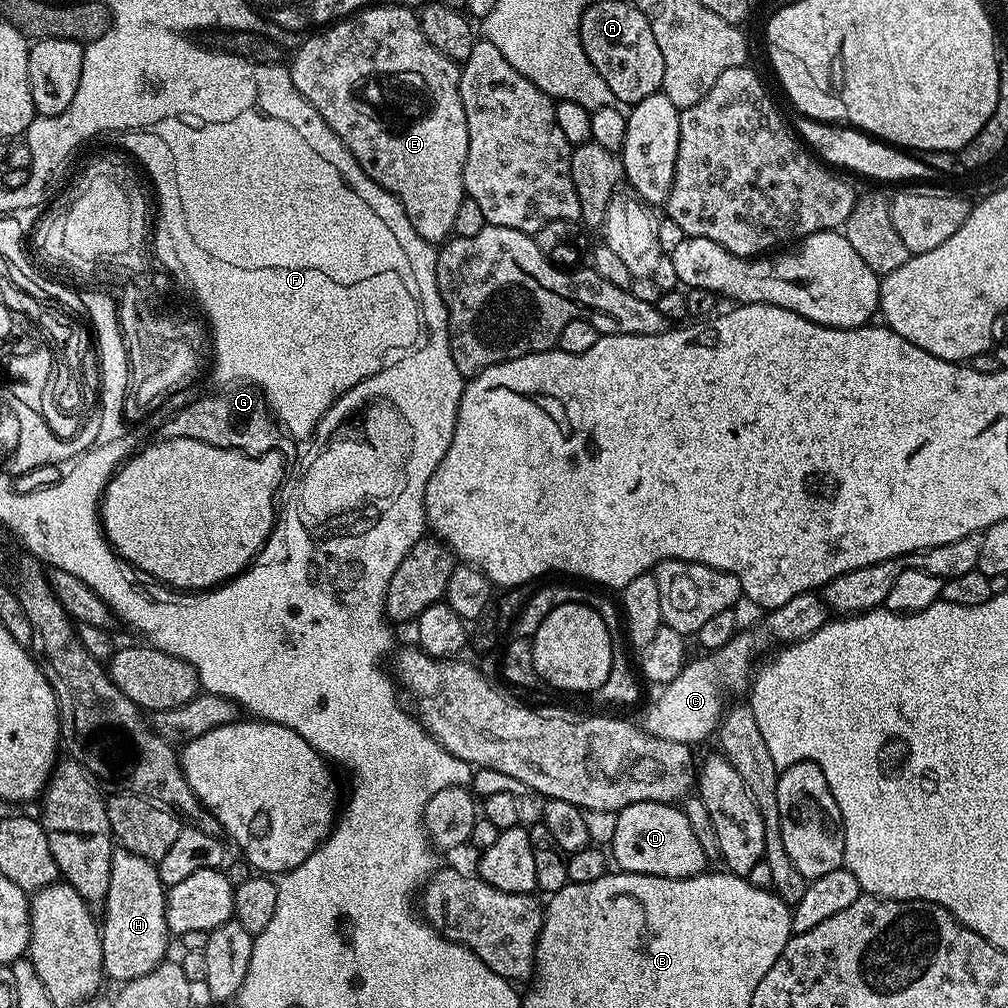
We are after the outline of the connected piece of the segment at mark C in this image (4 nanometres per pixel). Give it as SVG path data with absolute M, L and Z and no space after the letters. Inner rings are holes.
M752 630L737 631L736 636L726 642L726 646L700 654L697 660L689 659L678 678L659 689L660 697L649 706L648 713L644 716L643 731L689 746L696 746L699 740L706 739L711 732L713 735L725 711L724 699L728 692L740 692L743 688L745 691L749 687L757 663L756 651L760 648L754 633Z

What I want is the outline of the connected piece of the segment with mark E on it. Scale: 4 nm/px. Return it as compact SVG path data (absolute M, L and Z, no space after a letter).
M400 2L380 4L377 8L375 6L361 8L359 12L335 21L317 32L320 32L317 36L310 37L305 44L303 41L295 49L296 57L293 58L292 64L290 63L294 86L302 94L302 98L306 98L306 102L310 102L310 106L314 106L314 110L318 110L318 114L322 114L322 118L330 126L330 130L334 134L338 134L338 138L344 143L346 150L350 150L350 154L354 154L358 166L362 166L362 170L366 170L368 177L396 197L396 201L406 210L406 218L410 218L410 226L414 226L414 230L418 230L421 238L429 240L434 245L447 241L453 235L452 227L458 206L462 206L462 202L466 198L464 195L464 163L468 149L468 131L466 130L466 110L462 106L460 97L461 69L458 67L457 61L446 58L441 52L434 50L434 46L430 46L430 42L426 42L426 34L422 34L419 15L413 9L405 8Z

